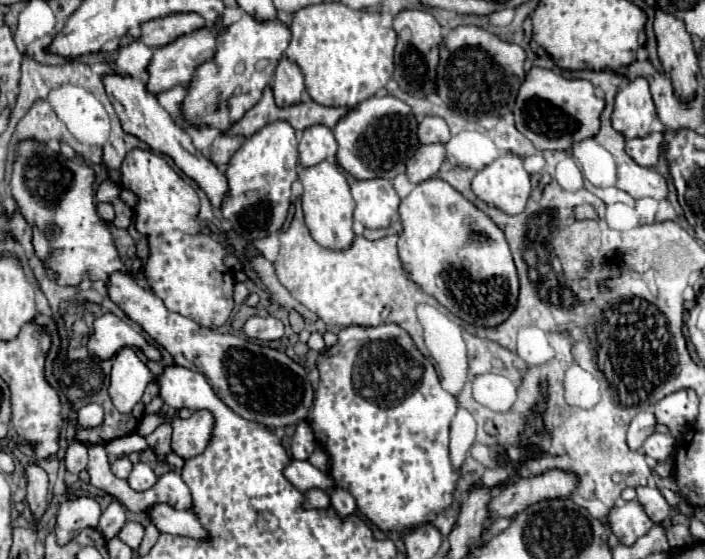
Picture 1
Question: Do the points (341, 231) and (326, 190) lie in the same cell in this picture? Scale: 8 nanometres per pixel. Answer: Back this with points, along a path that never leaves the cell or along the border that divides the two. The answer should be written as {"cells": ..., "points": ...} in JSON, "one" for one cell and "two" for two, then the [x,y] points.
{"cells":"one","points":[[335,210]]}

